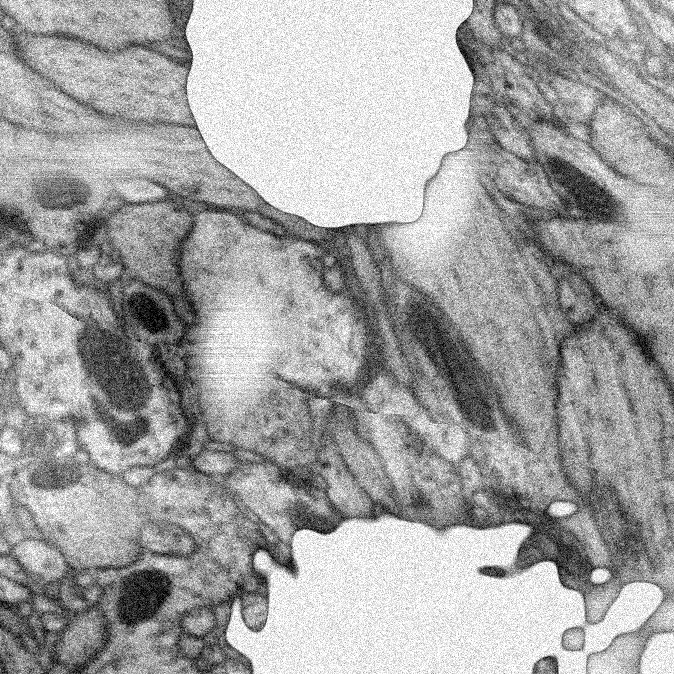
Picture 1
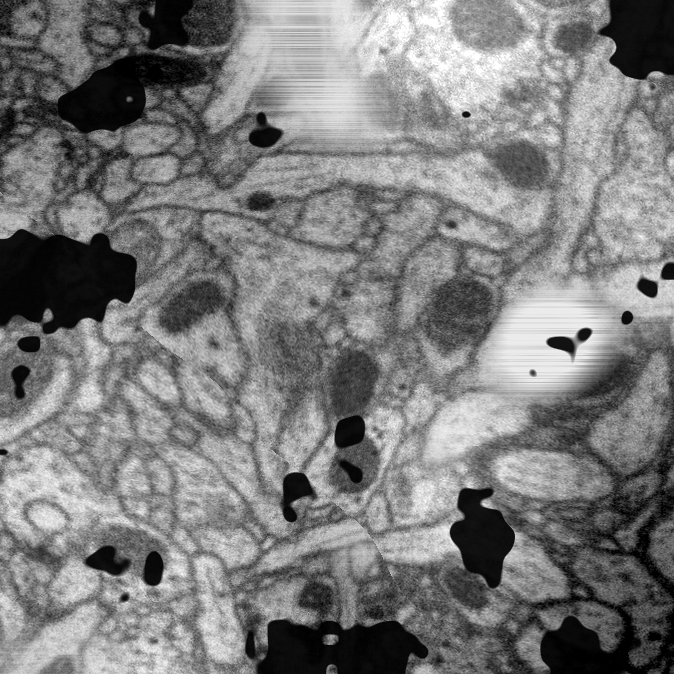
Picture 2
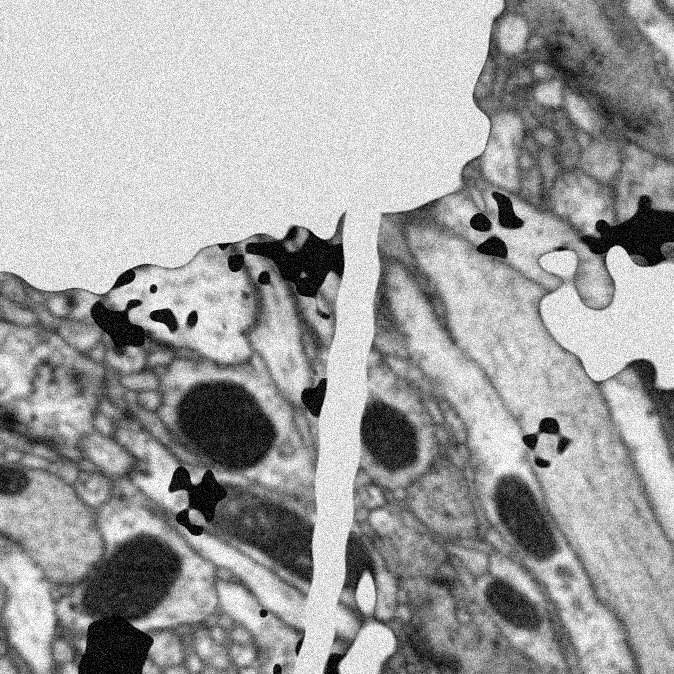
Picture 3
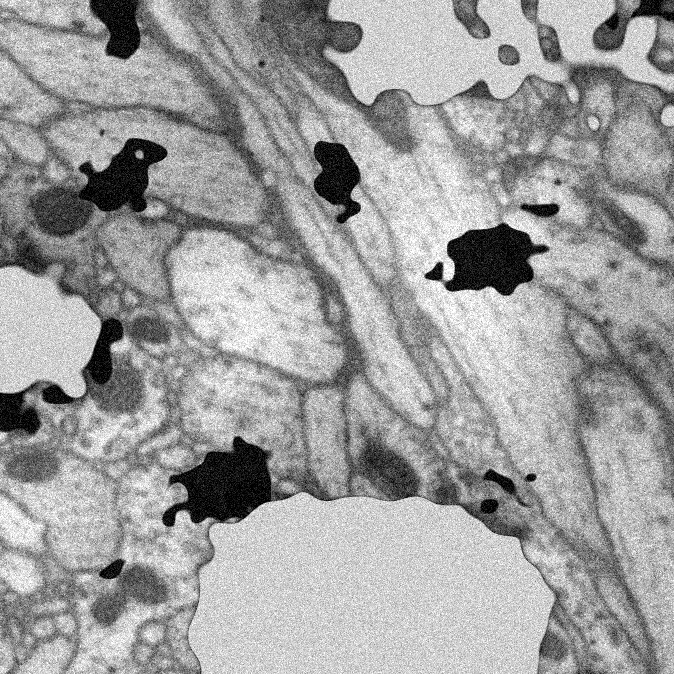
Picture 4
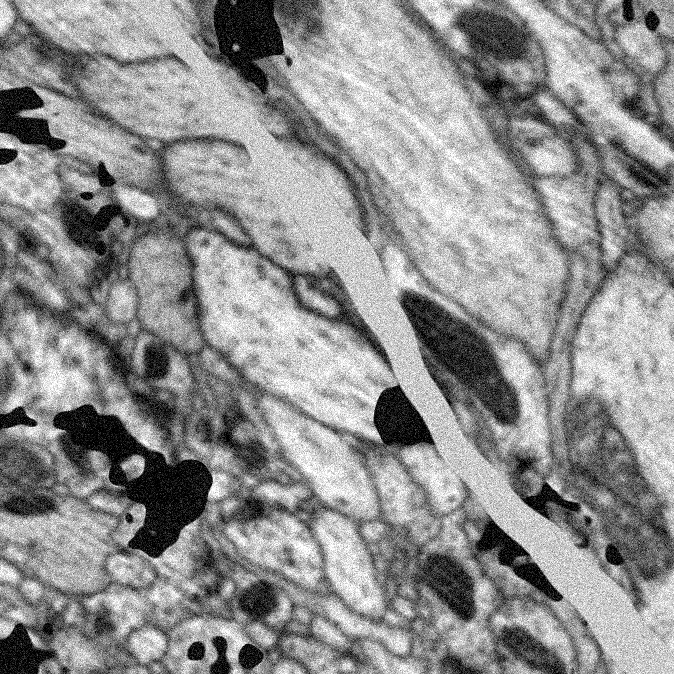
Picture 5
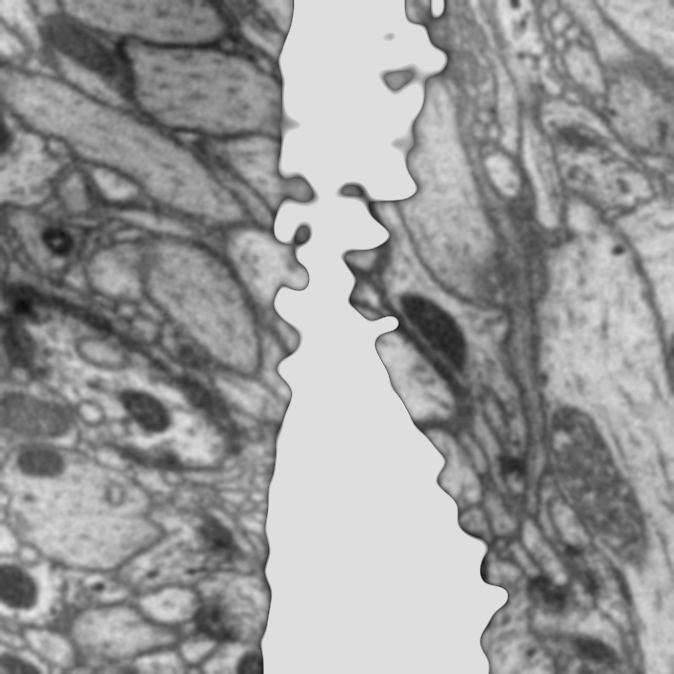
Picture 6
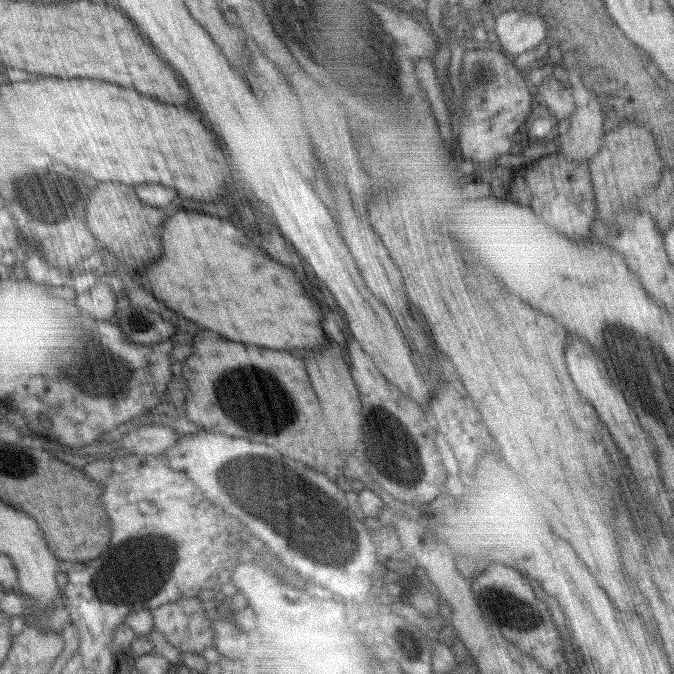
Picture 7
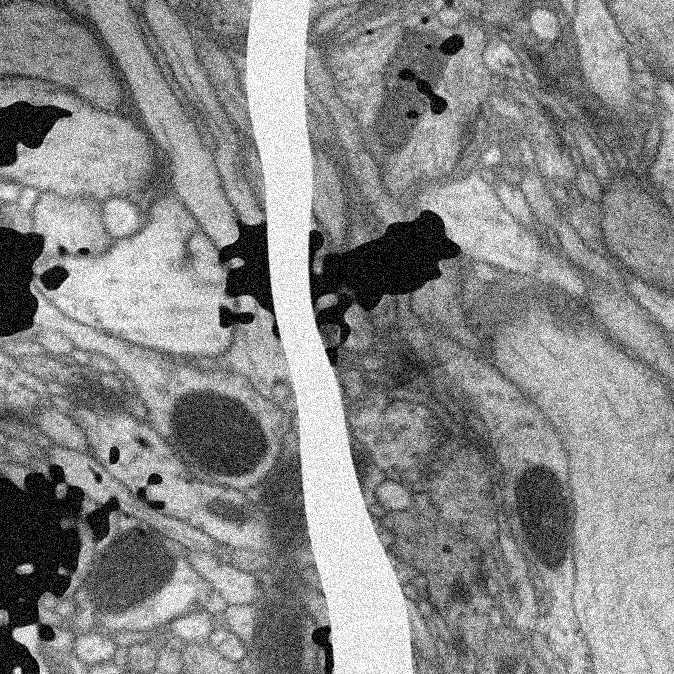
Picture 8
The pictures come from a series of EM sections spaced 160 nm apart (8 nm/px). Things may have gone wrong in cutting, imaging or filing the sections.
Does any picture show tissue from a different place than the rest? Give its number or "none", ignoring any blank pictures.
2

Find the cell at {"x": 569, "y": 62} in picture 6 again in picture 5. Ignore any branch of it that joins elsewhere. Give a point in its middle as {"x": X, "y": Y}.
{"x": 638, "y": 40}

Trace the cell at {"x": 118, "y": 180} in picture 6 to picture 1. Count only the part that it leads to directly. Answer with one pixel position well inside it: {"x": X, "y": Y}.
{"x": 138, "y": 190}

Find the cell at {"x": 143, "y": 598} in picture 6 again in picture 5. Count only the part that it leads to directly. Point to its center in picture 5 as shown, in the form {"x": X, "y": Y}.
{"x": 146, "y": 645}

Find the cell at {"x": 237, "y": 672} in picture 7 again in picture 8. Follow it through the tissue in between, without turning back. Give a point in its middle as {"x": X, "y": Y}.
{"x": 198, "y": 660}

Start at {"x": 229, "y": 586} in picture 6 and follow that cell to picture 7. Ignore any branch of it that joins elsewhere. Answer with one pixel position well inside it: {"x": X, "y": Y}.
{"x": 183, "y": 624}

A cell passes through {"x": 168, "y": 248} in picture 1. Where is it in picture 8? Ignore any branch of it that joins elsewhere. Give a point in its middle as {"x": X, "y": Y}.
{"x": 60, "y": 226}

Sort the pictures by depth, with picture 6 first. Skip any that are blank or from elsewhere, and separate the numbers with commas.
6, 5, 1, 4, 7, 3, 8

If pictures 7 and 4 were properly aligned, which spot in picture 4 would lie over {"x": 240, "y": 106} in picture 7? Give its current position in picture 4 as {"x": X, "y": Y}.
{"x": 248, "y": 120}

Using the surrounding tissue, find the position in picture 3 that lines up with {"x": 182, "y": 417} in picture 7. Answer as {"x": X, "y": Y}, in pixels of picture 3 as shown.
{"x": 161, "y": 441}

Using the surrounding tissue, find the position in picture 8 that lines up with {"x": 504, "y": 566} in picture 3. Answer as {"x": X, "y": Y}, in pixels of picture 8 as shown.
{"x": 519, "y": 565}

